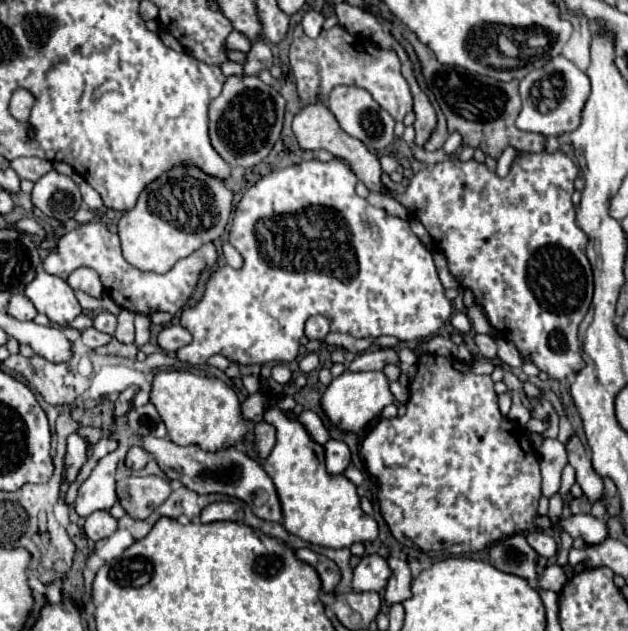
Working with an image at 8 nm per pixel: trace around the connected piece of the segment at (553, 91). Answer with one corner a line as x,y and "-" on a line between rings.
555,56
543,68
529,72
521,80
519,92
523,108
517,118
517,128
543,136
561,136
573,132
581,124
581,112
589,98
589,78
565,56

